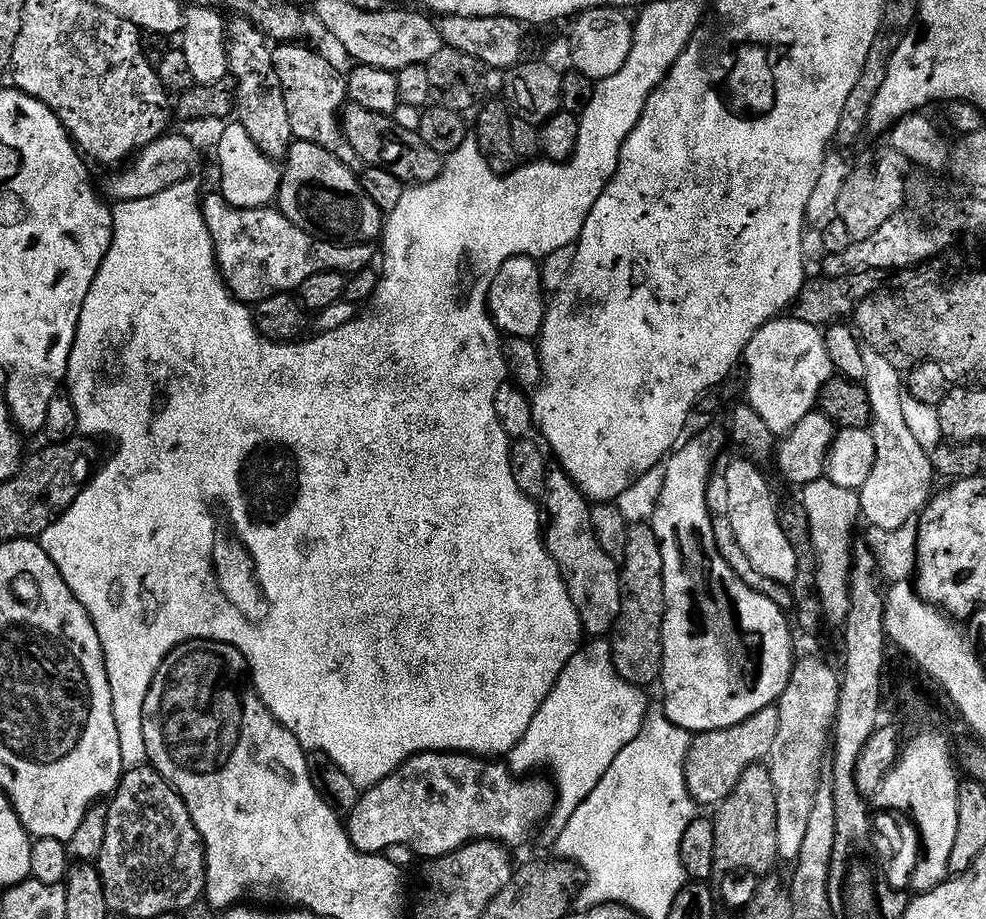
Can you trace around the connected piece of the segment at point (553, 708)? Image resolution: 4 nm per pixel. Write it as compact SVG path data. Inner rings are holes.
M596 638L588 643L580 647L574 658L570 658L554 690L534 716L534 722L530 722L518 746L514 746L514 750L506 757L508 767L520 778L539 773L536 772L539 768L552 771L550 776L556 785L556 811L550 817L550 824L556 830L561 830L570 822L571 816L590 798L618 754L638 738L650 707L650 700L644 697L645 693L633 684L627 684L616 673L611 643L604 638Z

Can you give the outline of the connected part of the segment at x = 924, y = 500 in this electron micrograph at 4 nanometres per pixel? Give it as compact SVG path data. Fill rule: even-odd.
M865 351L866 374L862 381L868 392L872 407L870 431L874 438L874 470L870 478L858 490L860 510L865 521L878 530L898 530L913 523L928 507L933 495L932 476L934 469L930 453L918 446L914 434L906 427L902 418L902 374L882 354Z

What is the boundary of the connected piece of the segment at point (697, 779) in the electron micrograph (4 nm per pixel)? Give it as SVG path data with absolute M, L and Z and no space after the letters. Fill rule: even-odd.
M773 706L746 718L746 722L738 726L702 732L691 741L685 760L685 784L697 805L723 804L734 786L738 786L738 778L742 778L748 768L755 768L767 761L774 746L774 738L778 738L779 717L779 707Z

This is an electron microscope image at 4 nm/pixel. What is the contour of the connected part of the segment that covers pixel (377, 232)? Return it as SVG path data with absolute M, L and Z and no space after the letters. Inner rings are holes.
M296 140L286 157L280 177L278 208L287 220L294 222L294 226L298 226L303 232L309 232L311 236L320 237L321 240L335 241L339 238L354 244L372 244L381 239L386 223L385 213L380 212L378 206L370 202L370 198L366 198L357 173L342 166L342 162L338 162L334 154L322 150L322 146L314 146L305 140Z

